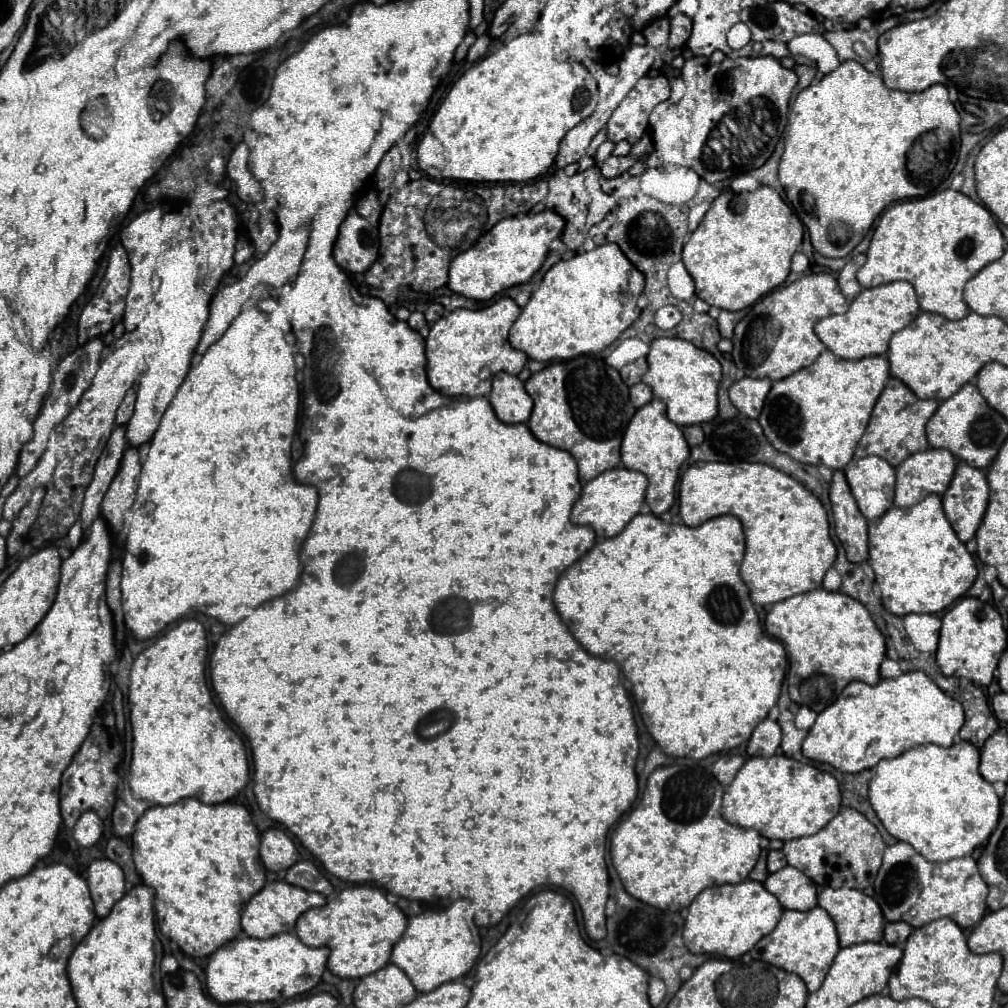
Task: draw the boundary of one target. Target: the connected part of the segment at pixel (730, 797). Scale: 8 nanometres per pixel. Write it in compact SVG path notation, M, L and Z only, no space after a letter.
M773 754L773 756L751 756L745 760L745 764L739 768L735 780L725 788L723 794L723 818L735 826L741 828L753 828L761 836L767 838L779 838L779 840L793 840L801 836L809 836L819 832L837 812L841 806L841 794L839 794L839 784L835 776L829 772L821 772L809 764L791 760L783 754Z

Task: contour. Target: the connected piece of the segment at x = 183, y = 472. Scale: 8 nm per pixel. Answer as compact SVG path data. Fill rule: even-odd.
M269 297L258 302L251 310L243 310L227 328L227 332L199 358L199 362L189 370L185 382L181 384L177 396L173 398L171 406L163 414L163 420L157 432L151 438L151 448L147 460L143 462L143 472L139 478L139 492L135 502L133 520L129 524L129 534L125 542L125 556L123 556L123 580L120 588L123 590L123 613L125 614L126 630L139 641L156 637L167 624L175 622L177 618L189 612L205 612L216 620L231 627L241 618L245 618L253 608L275 598L299 584L299 544L305 540L313 516L317 512L317 490L309 484L299 484L292 474L291 446L297 431L300 407L299 386L296 380L297 368L295 355L301 352L297 344L297 336L293 333L291 316L285 312L278 297ZM269 320L277 327L271 328Z

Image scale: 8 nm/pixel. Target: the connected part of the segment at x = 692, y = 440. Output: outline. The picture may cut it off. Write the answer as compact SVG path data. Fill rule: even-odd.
M687 424L681 428L683 434L685 434L685 440L689 446L695 446L695 444L701 444L703 442L703 430L699 424Z

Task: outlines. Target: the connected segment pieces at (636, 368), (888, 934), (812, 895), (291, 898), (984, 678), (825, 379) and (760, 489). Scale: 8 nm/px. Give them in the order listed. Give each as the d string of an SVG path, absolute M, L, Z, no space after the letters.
M639 358L639 360L623 366L619 370L619 374L621 374L621 378L623 378L623 382L627 386L633 386L633 384L637 384L641 380L641 376L645 374L645 370L647 370L647 360L645 358Z
M887 922L887 926L885 926L885 942L901 948L905 944L905 940L909 938L911 930L913 928L907 922Z
M785 866L779 872L771 872L763 886L773 896L777 896L783 908L805 912L817 906L817 886L793 866Z
M283 880L277 882L267 882L265 888L261 892L257 892L247 906L243 908L241 914L241 926L243 926L243 934L253 936L253 938L269 938L273 934L279 934L287 928L293 928L295 920L313 906L323 906L327 902L327 898L319 892L309 892L303 888L297 888L293 884L287 884Z
M973 596L959 598L943 616L941 640L937 648L937 664L945 676L969 678L975 684L989 686L999 656L1007 646L1007 632L1000 613L991 604Z
M823 350L811 366L773 382L759 424L773 448L789 454L793 460L843 470L853 458L855 446L871 418L875 400L883 392L887 380L889 360L885 354L843 360L831 350Z
M695 462L679 482L679 514L683 524L699 526L719 514L733 514L741 520L745 534L745 556L740 576L751 590L753 604L775 604L789 596L809 592L821 586L825 572L837 558L837 548L829 534L829 518L823 504L789 474L753 462Z

